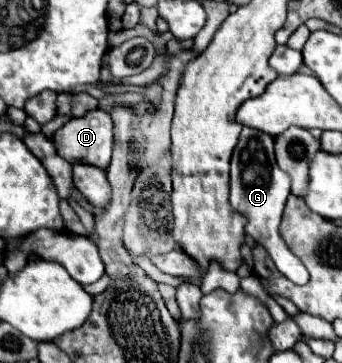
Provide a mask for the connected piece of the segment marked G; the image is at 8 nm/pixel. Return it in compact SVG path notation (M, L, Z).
M245 127L231 155L231 207L243 217L247 217L245 233L253 237L253 241L259 243L271 255L277 269L293 283L305 285L309 281L309 273L305 271L303 263L289 251L279 233L279 223L289 193L291 193L291 181L275 163L273 139L269 135Z

